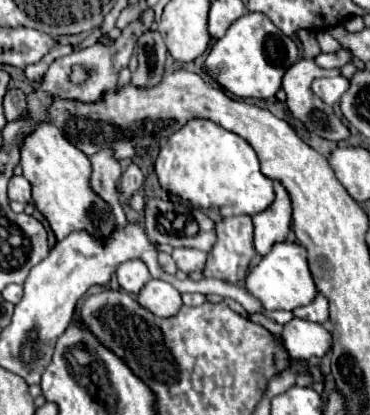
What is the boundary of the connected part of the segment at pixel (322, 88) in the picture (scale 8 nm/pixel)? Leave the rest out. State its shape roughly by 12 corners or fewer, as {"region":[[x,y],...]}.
{"region":[[343,75],[313,81],[313,93],[329,105],[343,97]]}

